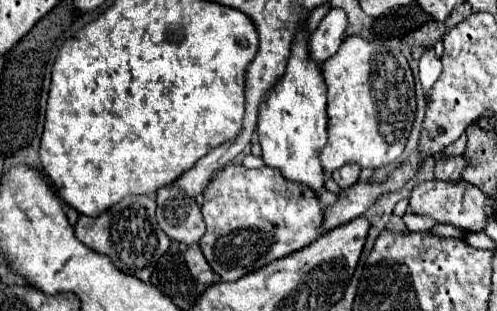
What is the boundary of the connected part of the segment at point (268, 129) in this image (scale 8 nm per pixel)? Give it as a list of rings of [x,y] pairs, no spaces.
[[[302,27],[292,47],[284,77],[260,103],[258,137],[264,163],[272,169],[278,169],[288,181],[312,189],[318,201],[326,207],[336,201],[336,195],[324,187],[324,171],[320,165],[320,151],[326,143],[326,87],[318,65],[308,59],[306,39],[308,33],[306,27]]]

